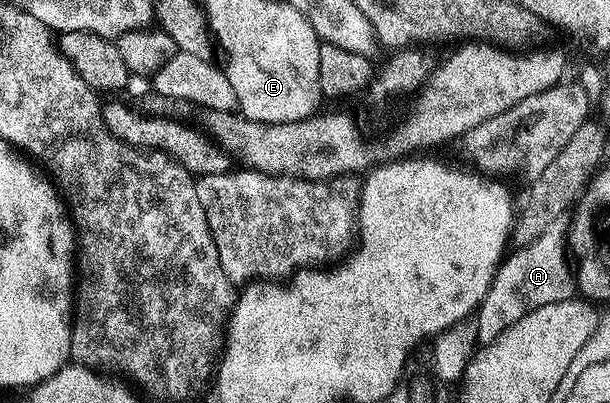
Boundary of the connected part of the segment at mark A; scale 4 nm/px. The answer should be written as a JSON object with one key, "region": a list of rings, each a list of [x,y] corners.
{"region":[[[556,222],[545,226],[533,242],[516,247],[516,252],[512,251],[499,265],[499,271],[495,273],[495,281],[491,283],[491,289],[487,291],[487,297],[477,309],[479,321],[473,325],[474,339],[480,345],[486,346],[501,338],[507,330],[513,327],[518,320],[525,318],[530,312],[537,311],[541,307],[547,307],[553,302],[570,300],[576,295],[575,278],[572,267],[569,265],[567,248],[567,224]]]}

